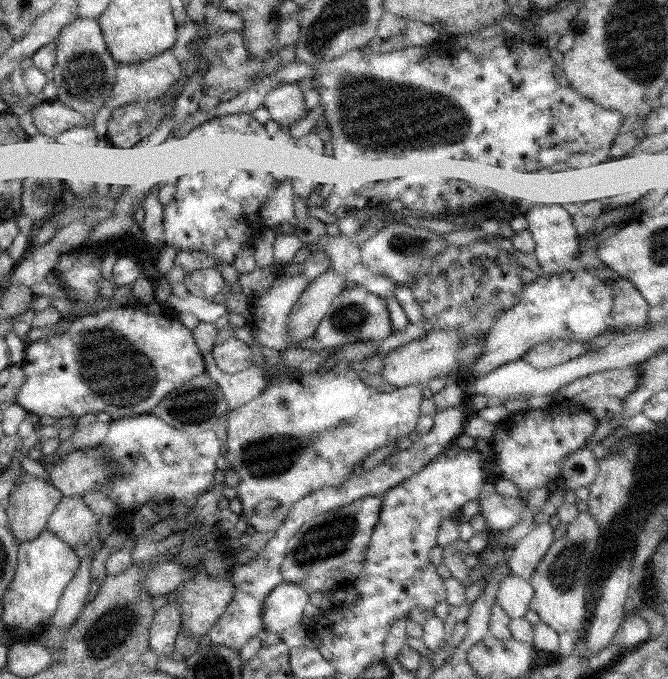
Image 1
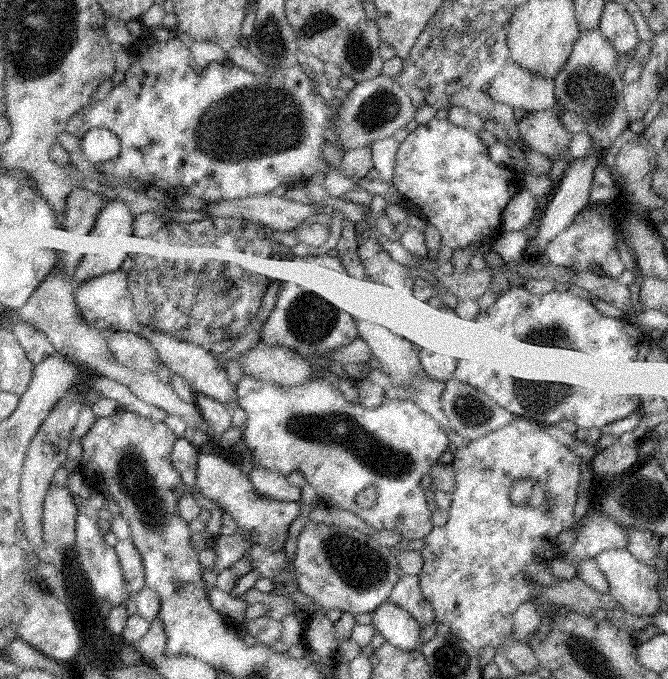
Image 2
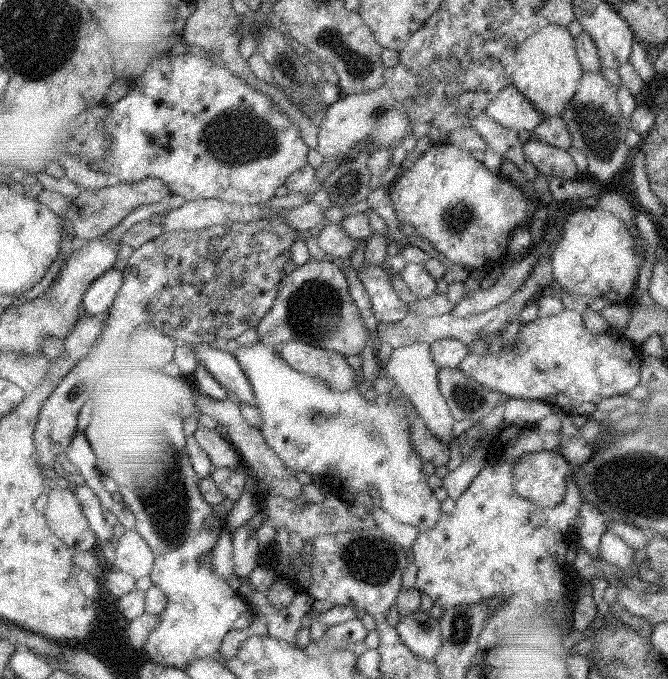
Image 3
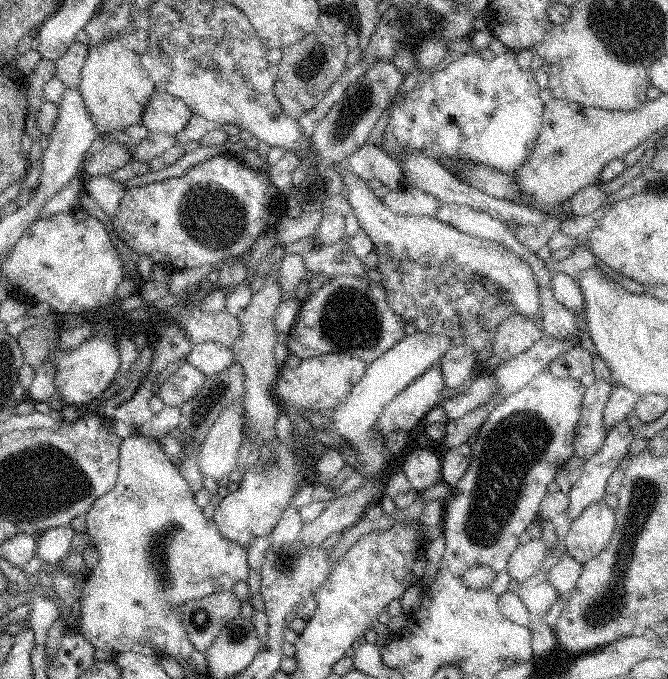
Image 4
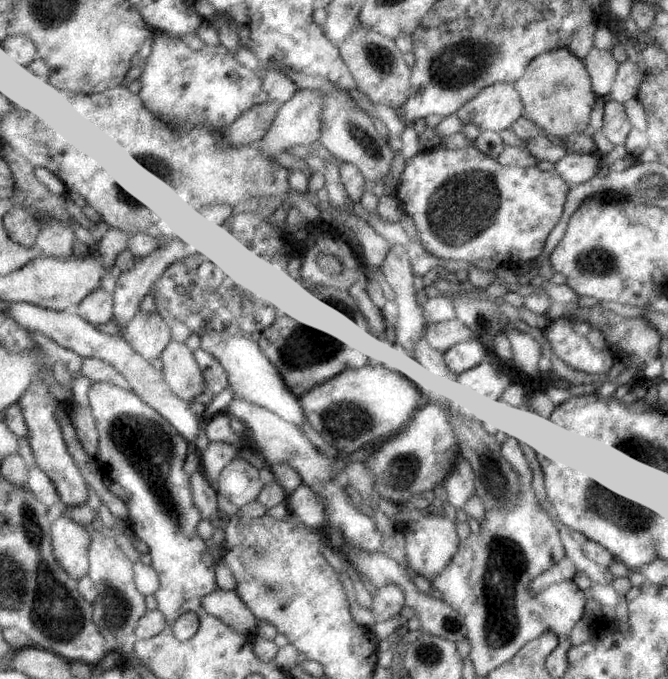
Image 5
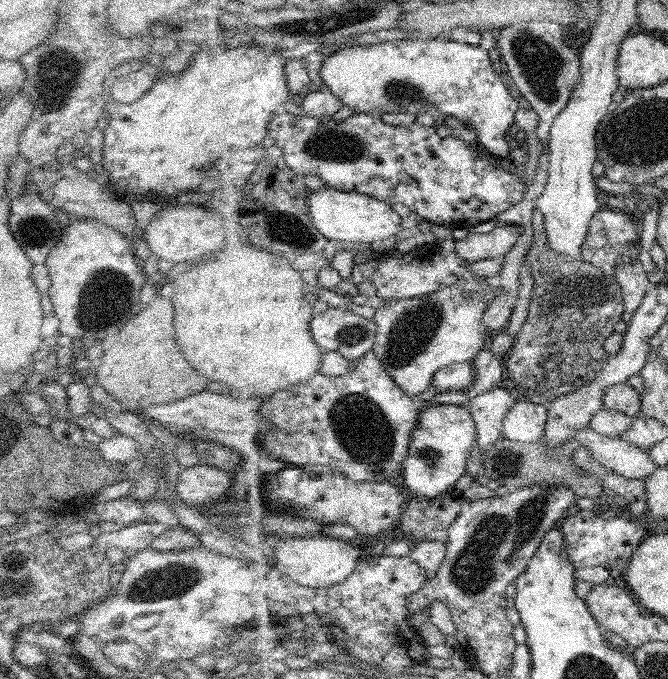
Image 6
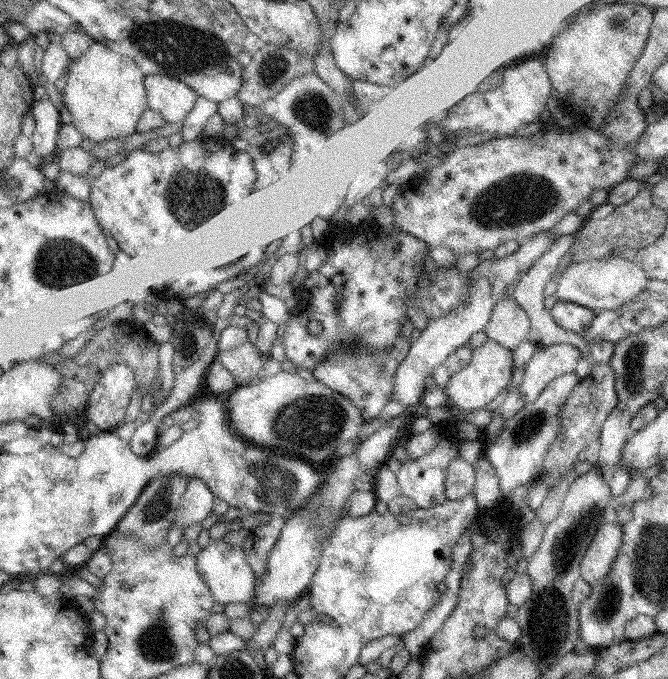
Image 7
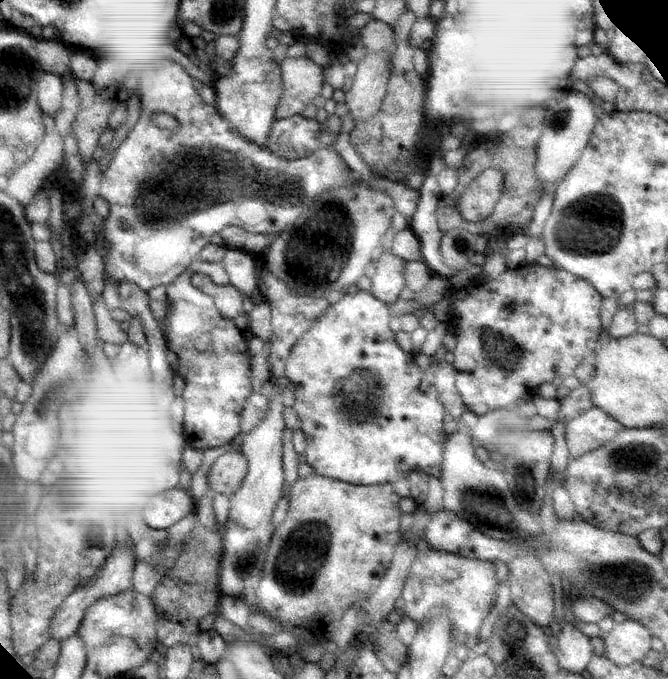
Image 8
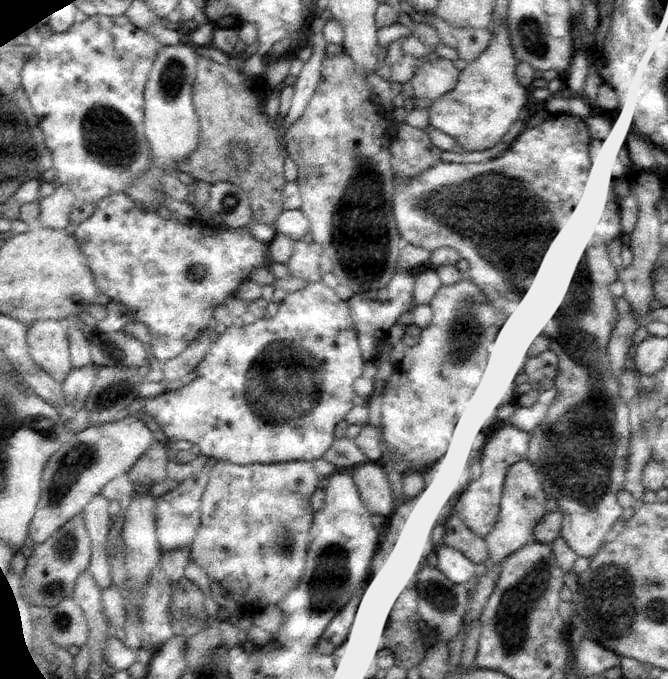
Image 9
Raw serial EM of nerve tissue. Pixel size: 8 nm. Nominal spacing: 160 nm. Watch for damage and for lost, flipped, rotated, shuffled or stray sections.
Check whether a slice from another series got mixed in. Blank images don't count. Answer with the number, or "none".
6

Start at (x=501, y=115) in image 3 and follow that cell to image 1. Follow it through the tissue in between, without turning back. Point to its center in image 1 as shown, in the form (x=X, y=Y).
(x=147, y=81)

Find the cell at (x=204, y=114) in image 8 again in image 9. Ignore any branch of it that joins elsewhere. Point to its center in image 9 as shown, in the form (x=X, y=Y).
(x=517, y=218)

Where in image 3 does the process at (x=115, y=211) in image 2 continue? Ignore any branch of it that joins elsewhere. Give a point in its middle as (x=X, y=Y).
(x=25, y=329)

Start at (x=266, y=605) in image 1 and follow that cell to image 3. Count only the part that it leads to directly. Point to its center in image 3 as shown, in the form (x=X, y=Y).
(x=421, y=632)

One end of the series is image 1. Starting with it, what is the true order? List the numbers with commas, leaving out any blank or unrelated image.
1, 2, 3, 4, 5, 7, 8, 9

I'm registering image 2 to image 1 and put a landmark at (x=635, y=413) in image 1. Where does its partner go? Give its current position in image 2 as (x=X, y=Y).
(x=30, y=414)

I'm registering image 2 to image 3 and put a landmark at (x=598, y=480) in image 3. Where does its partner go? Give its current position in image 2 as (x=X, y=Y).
(x=595, y=495)

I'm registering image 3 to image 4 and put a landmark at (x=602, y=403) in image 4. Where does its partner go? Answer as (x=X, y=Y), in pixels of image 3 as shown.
(x=65, y=403)

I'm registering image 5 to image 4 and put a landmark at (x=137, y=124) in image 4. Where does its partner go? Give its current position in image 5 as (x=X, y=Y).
(x=536, y=115)

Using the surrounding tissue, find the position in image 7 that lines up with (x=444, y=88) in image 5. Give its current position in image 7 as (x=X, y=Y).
(x=219, y=81)

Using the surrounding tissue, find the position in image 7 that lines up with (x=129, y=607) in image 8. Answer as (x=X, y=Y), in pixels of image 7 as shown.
(x=665, y=265)

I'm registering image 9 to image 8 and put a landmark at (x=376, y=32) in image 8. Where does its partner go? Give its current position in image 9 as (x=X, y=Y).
(x=376, y=27)

